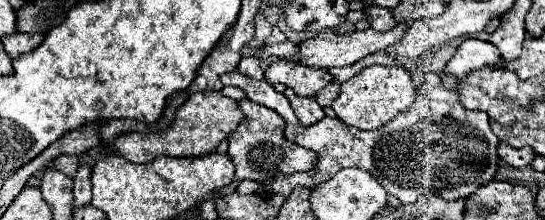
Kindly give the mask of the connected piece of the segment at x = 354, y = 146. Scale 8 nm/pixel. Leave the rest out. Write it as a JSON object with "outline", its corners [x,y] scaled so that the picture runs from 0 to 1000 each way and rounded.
{"outline":[[[417,327],[409,336],[406,373],[413,391],[439,391],[442,409],[450,409],[457,455],[516,518],[516,536],[527,555],[523,600],[545,609],[538,645],[585,700],[585,755],[578,773],[505,809],[505,827],[490,836],[494,873],[519,873],[523,891],[530,891],[541,845],[578,855],[611,809],[629,755],[651,755],[681,782],[681,800],[695,809],[695,827],[710,809],[710,882],[728,891],[739,927],[754,927],[783,873],[802,882],[817,909],[842,909],[861,900],[879,845],[886,845],[894,818],[905,818],[905,791],[912,773],[916,627],[901,609],[894,518],[879,500],[850,500],[842,482],[839,400],[820,409],[813,382],[776,382],[772,400],[765,400],[765,455],[758,464],[754,500],[732,518],[684,600],[662,600],[659,582],[640,582],[622,536],[600,527],[567,582],[549,573],[549,545],[541,536],[527,436],[505,418],[501,391],[486,364],[464,364],[439,327]]]}

